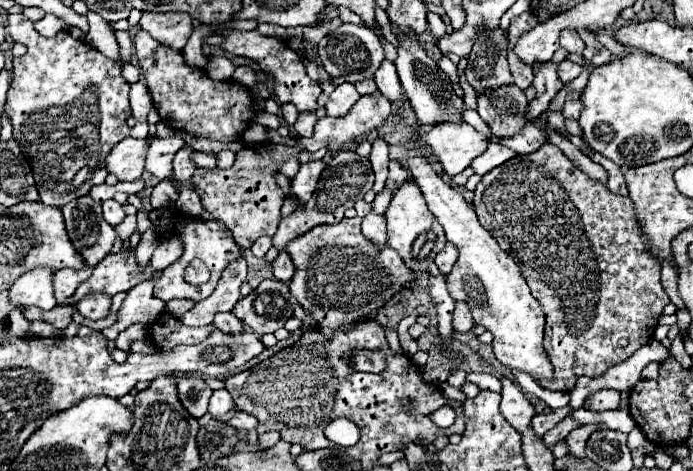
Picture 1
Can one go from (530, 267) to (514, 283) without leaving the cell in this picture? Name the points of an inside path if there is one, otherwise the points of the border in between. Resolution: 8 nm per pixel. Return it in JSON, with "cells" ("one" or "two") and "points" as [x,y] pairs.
{"cells":"two","points":[[498,244],[519,266],[521,275],[525,278],[531,295],[541,304],[543,311]]}

